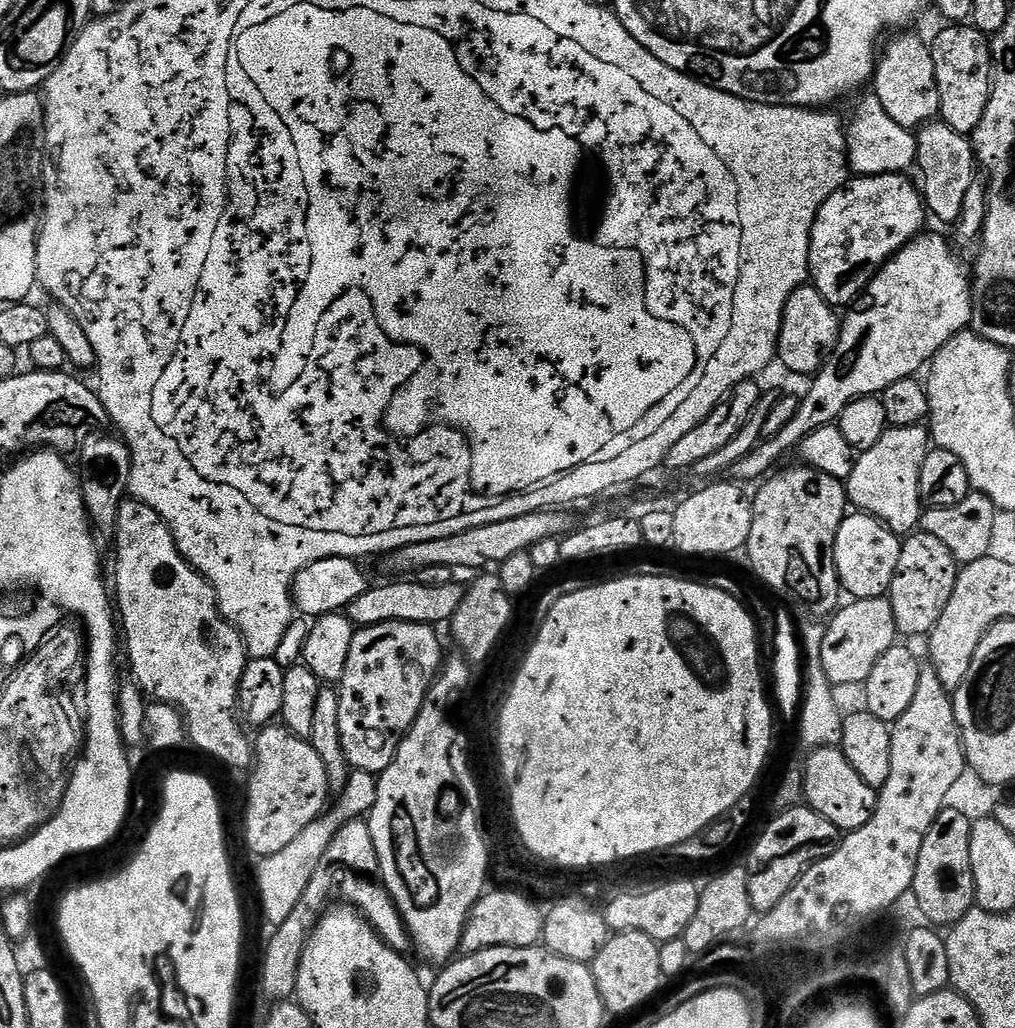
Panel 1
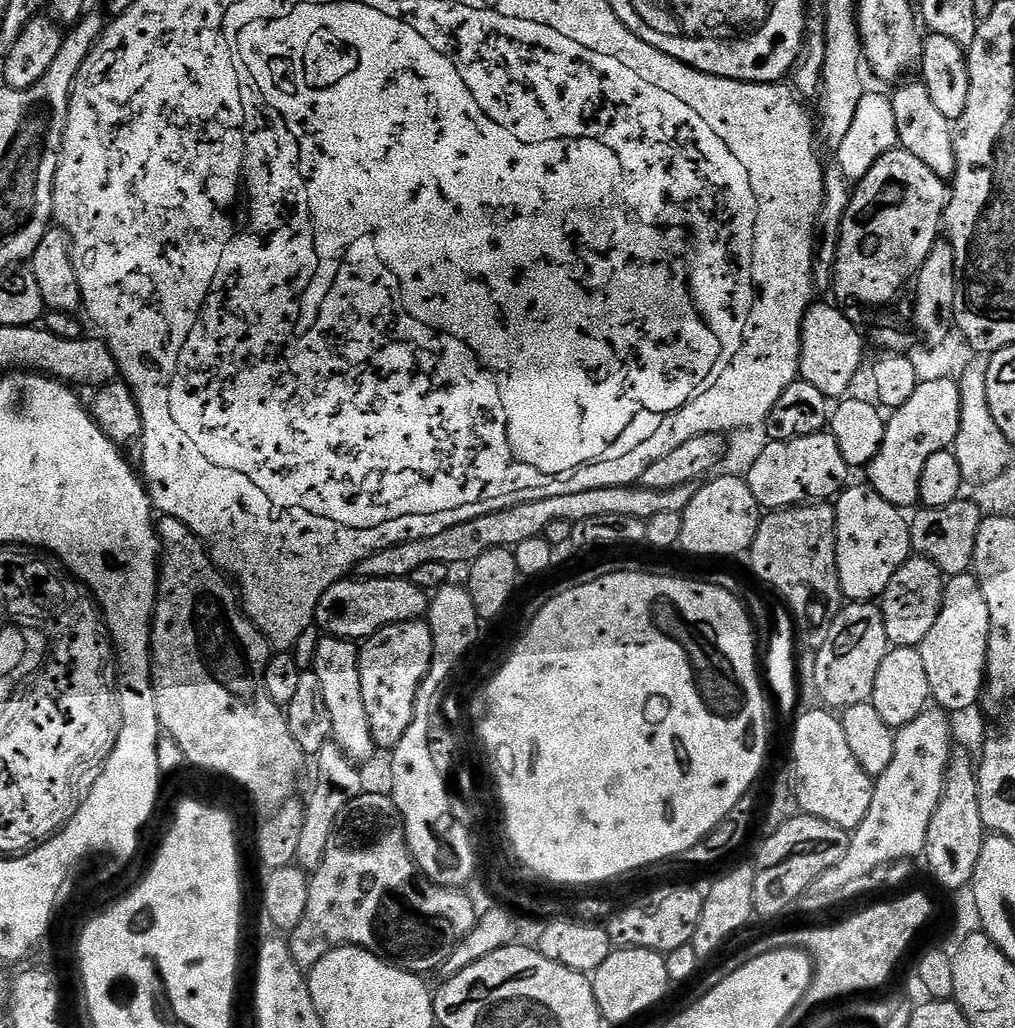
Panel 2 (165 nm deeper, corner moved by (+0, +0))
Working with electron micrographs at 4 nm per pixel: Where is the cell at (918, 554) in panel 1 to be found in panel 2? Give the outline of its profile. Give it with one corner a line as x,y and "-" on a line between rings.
915,554
890,578
890,586
886,586
878,607
884,616
886,638
892,648
919,648
922,638
930,634
938,614
942,610
942,598
946,577
943,572
930,562
930,558
922,558

